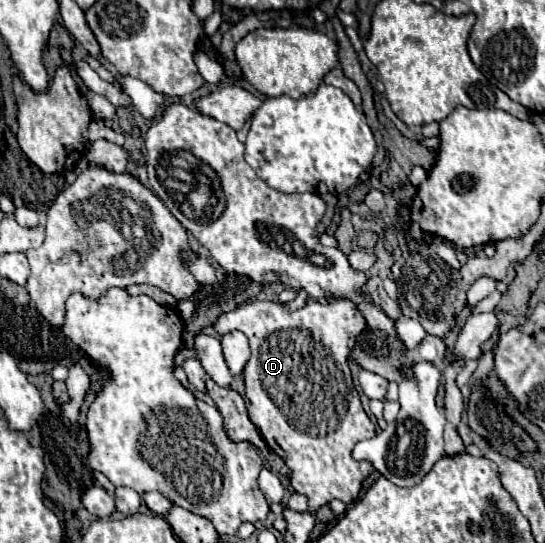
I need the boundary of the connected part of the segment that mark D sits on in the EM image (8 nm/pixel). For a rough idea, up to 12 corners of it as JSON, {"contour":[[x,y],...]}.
{"contour":[[350,299],[252,301],[248,417],[310,513],[358,499],[376,435]]}

